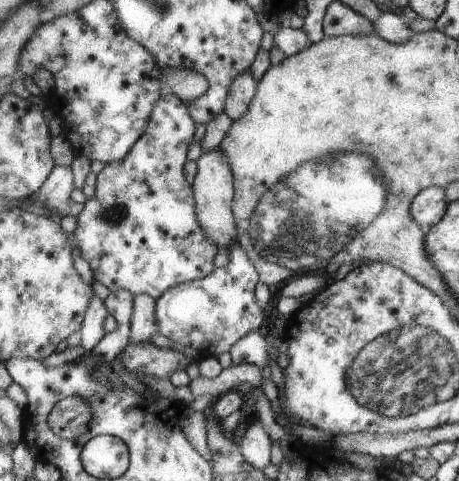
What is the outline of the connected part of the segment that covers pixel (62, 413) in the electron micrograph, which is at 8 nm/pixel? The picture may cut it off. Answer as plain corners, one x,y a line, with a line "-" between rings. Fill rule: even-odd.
69,395
54,406
50,414
50,427
64,439
78,439
90,431
94,414
91,403
79,395

